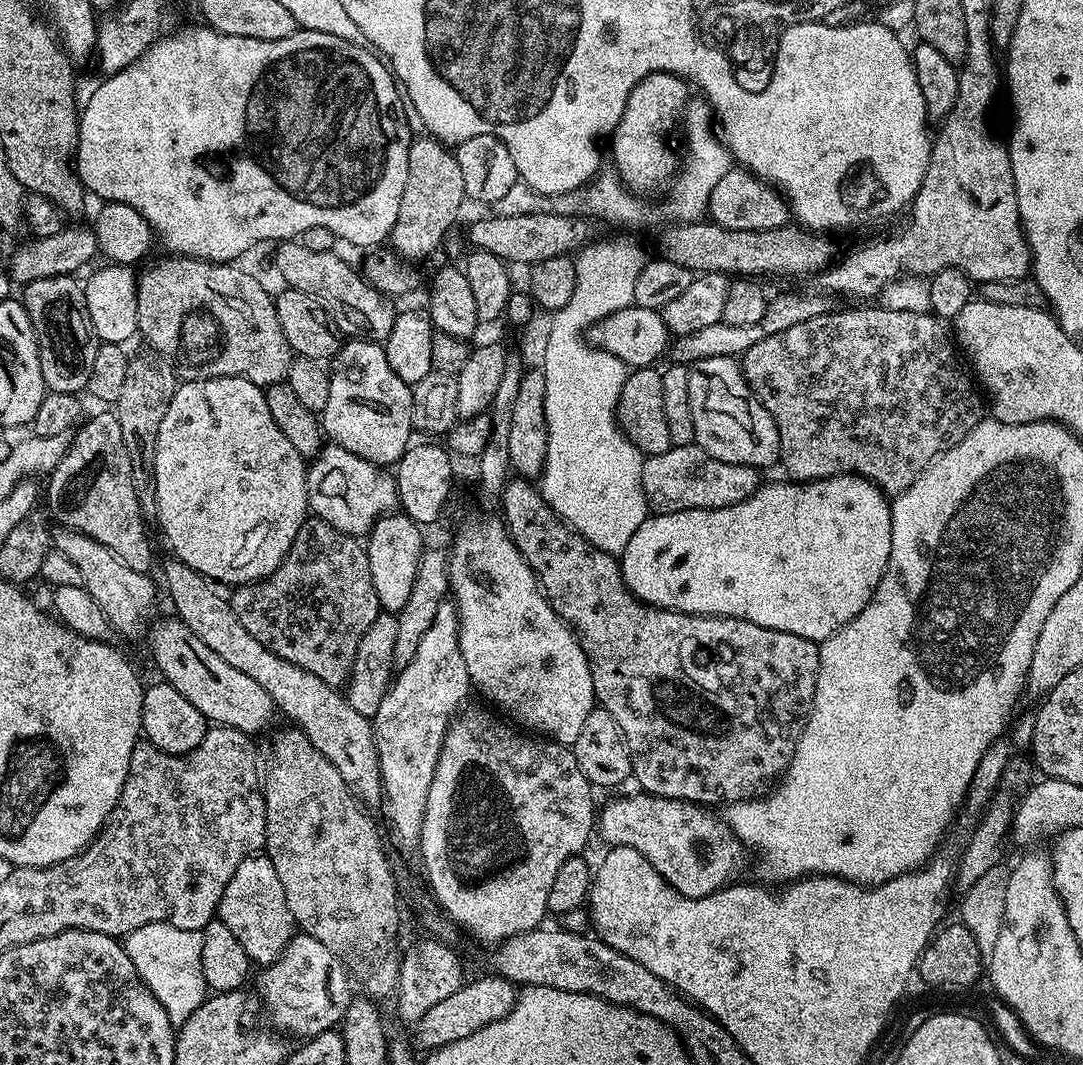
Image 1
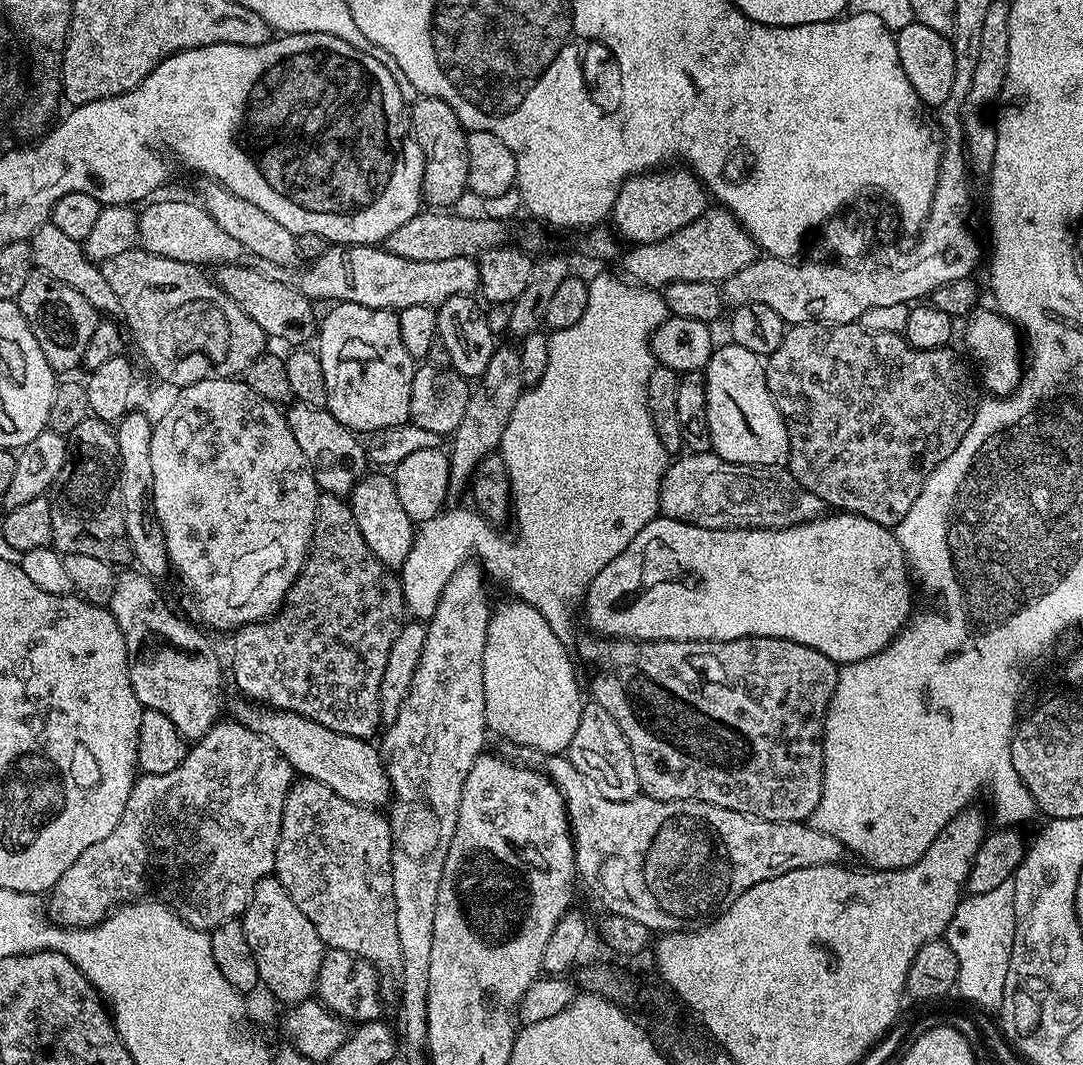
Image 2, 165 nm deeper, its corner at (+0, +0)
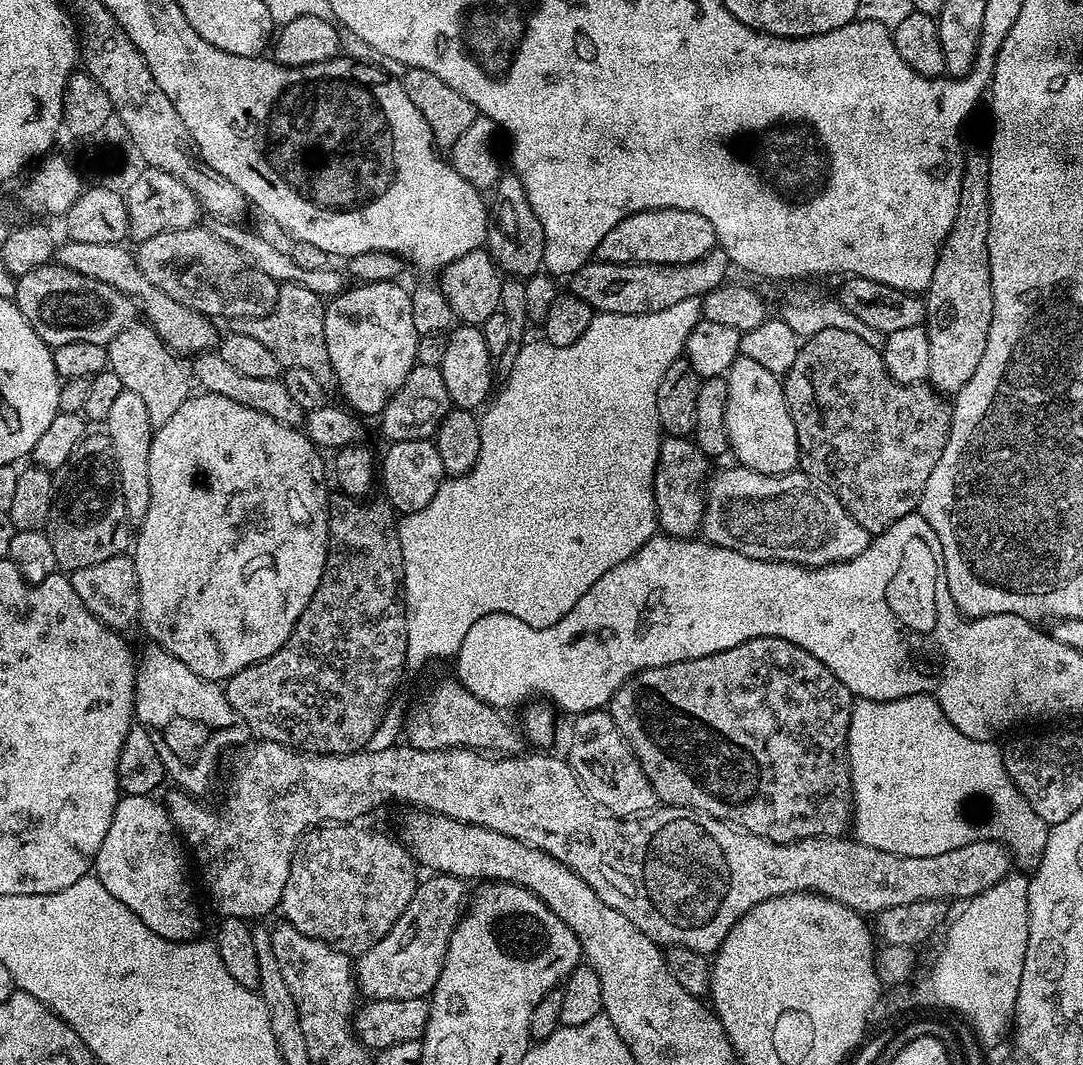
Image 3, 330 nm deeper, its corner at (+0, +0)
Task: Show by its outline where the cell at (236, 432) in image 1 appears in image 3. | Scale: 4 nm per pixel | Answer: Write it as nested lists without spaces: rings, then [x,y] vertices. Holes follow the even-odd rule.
[[[201,391],[200,396],[189,395],[178,411],[165,424],[159,425],[152,433],[150,446],[150,510],[146,518],[138,525],[134,536],[132,561],[138,574],[138,598],[140,599],[139,627],[149,636],[153,645],[165,648],[178,662],[186,662],[194,674],[207,680],[226,682],[238,670],[258,663],[274,654],[290,638],[302,610],[314,598],[318,582],[328,557],[328,497],[330,480],[324,477],[324,460],[321,449],[316,447],[299,427],[283,424],[270,414],[250,410],[234,398],[222,398],[222,394]]]

